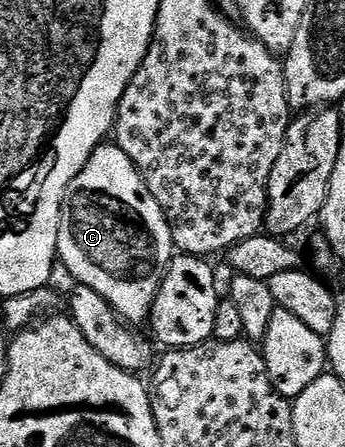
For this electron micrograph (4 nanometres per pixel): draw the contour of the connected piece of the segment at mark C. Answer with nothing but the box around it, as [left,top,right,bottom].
[58,145,173,325]

